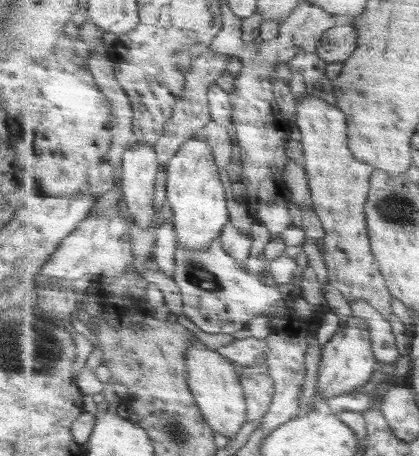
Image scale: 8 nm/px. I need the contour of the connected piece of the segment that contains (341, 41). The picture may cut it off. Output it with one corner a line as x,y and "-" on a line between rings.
353,25
330,29
318,45
318,53
328,63
346,62
358,51
359,33

